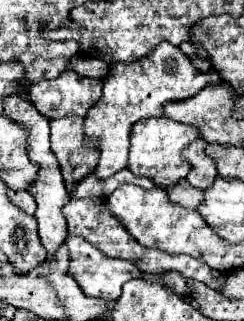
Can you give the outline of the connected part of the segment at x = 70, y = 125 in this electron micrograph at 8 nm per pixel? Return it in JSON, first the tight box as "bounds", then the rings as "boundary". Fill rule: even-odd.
{"bounds":[52,117,98,191],"boundary":[[[64,117],[52,119],[52,153],[60,163],[60,171],[68,191],[80,181],[84,175],[92,173],[98,165],[98,149],[86,147],[86,133],[84,133],[84,119],[82,117]]]}

